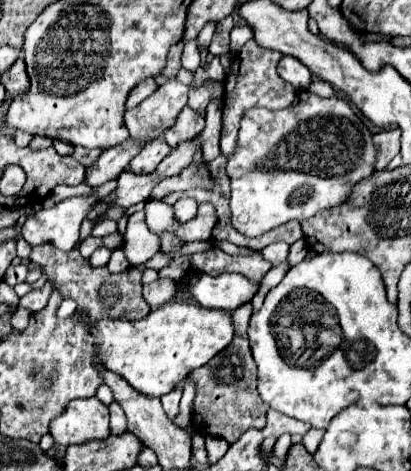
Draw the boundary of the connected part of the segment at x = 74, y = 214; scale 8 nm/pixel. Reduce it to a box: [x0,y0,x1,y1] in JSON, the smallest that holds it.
[23,195,99,251]

